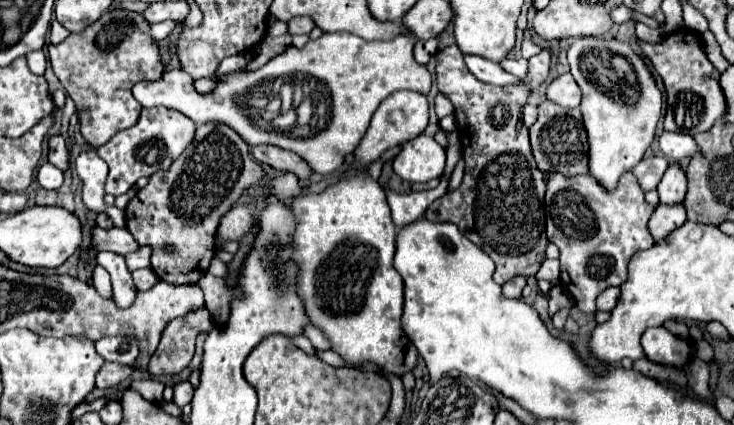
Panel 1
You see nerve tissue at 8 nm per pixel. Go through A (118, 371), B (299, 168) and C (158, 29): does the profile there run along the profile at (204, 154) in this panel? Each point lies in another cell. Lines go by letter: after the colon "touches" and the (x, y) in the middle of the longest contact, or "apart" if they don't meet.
A: apart
B: touches (253, 157)
C: apart

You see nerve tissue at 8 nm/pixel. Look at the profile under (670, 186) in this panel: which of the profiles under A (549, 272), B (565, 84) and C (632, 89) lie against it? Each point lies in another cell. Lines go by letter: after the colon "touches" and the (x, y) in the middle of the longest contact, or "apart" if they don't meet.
A: apart
B: apart
C: apart

